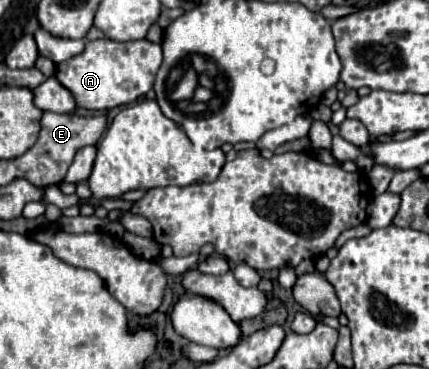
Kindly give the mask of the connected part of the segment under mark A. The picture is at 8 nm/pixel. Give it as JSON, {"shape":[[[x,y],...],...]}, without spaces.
{"shape":[[[107,38],[93,40],[85,50],[69,62],[57,66],[55,78],[73,94],[77,108],[109,110],[115,106],[131,104],[153,88],[153,78],[161,66],[161,46],[149,40],[113,42]]]}

